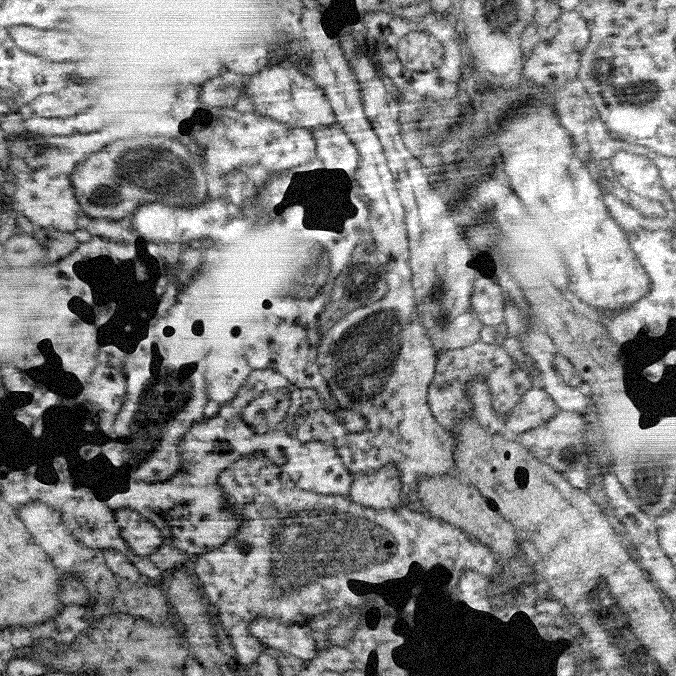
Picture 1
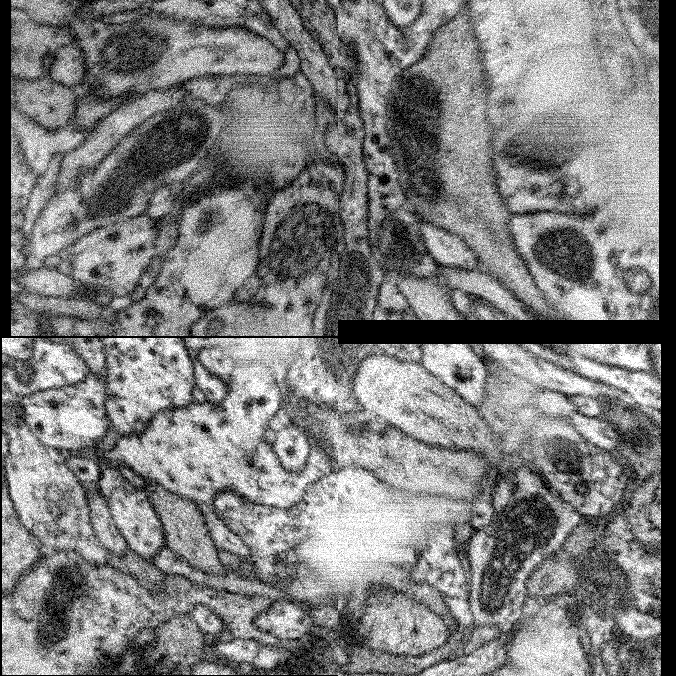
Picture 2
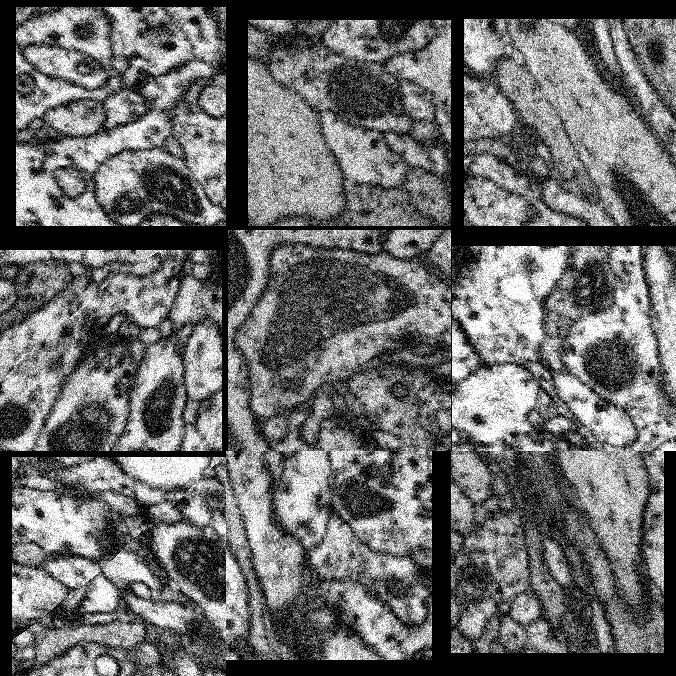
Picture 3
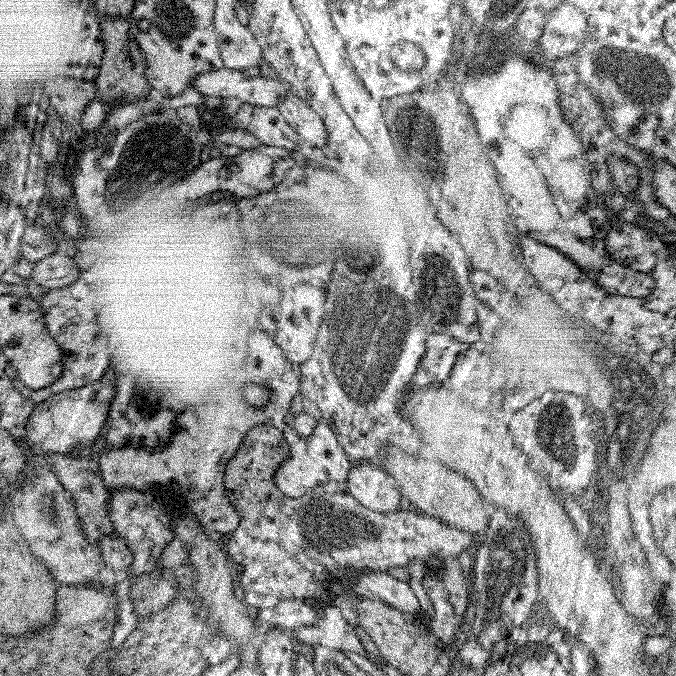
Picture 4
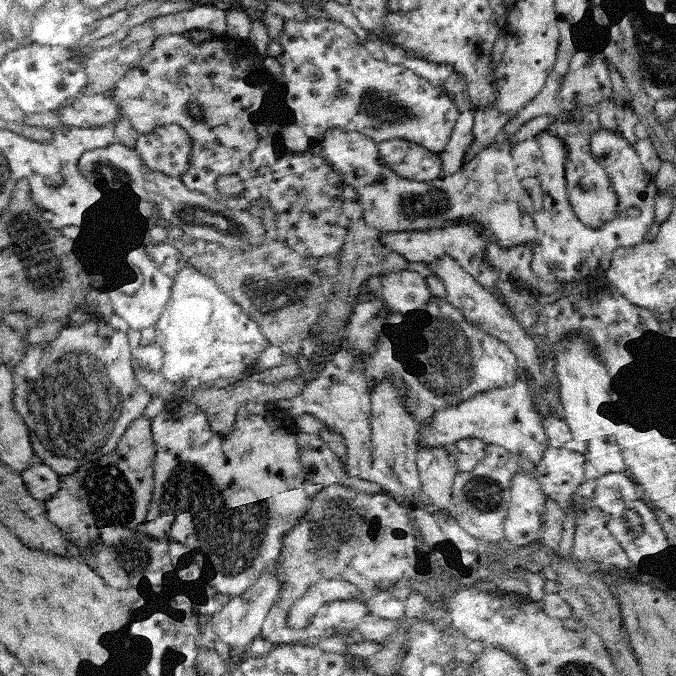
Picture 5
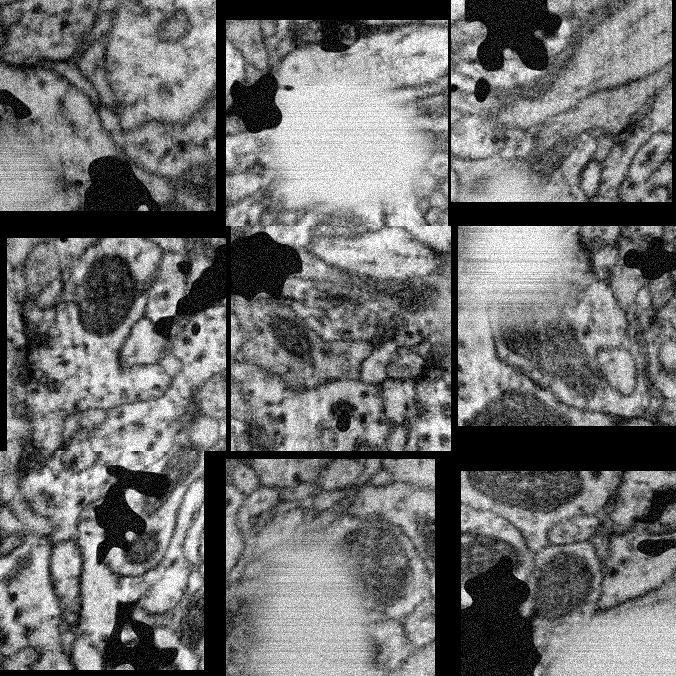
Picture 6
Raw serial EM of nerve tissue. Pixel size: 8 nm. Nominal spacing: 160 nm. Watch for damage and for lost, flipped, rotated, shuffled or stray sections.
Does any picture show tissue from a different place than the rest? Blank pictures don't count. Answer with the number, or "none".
none

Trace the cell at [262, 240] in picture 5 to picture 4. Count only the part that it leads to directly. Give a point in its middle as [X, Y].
[158, 152]

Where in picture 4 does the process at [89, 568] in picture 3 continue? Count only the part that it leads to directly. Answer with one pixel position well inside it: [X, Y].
[267, 91]

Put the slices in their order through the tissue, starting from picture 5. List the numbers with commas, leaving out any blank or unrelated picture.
5, 6, 3, 1, 4, 2

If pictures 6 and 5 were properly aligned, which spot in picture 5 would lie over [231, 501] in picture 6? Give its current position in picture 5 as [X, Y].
[152, 250]

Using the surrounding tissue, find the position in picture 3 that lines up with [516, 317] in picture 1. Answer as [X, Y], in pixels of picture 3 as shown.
[519, 503]

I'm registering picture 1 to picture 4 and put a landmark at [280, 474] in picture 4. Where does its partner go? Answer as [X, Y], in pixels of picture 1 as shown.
[271, 491]

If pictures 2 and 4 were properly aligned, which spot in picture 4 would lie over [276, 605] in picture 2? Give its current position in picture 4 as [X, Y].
[259, 573]

